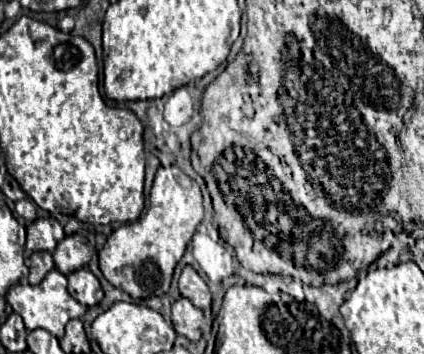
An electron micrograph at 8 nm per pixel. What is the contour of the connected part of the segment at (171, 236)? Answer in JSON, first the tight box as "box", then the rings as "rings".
{"box":[99,164,203,300],"rings":[[[175,164],[157,170],[149,202],[149,210],[137,222],[117,228],[99,252],[99,268],[103,276],[135,300],[163,296],[169,290],[175,264],[181,260],[189,240],[203,220],[201,190],[197,182]]]}

